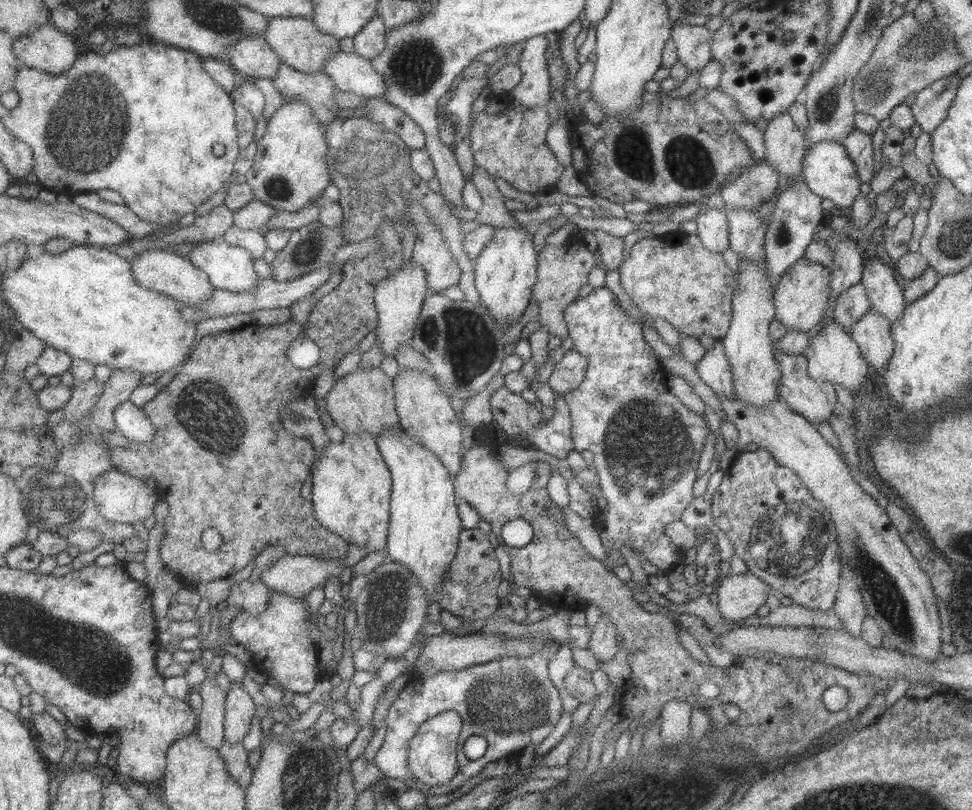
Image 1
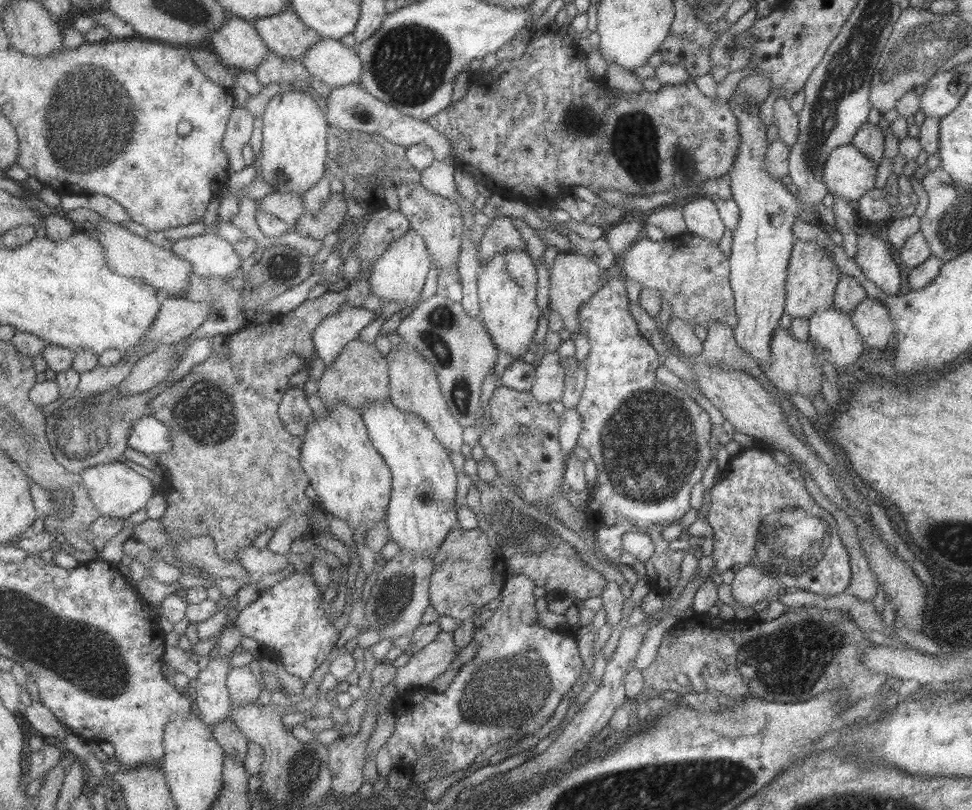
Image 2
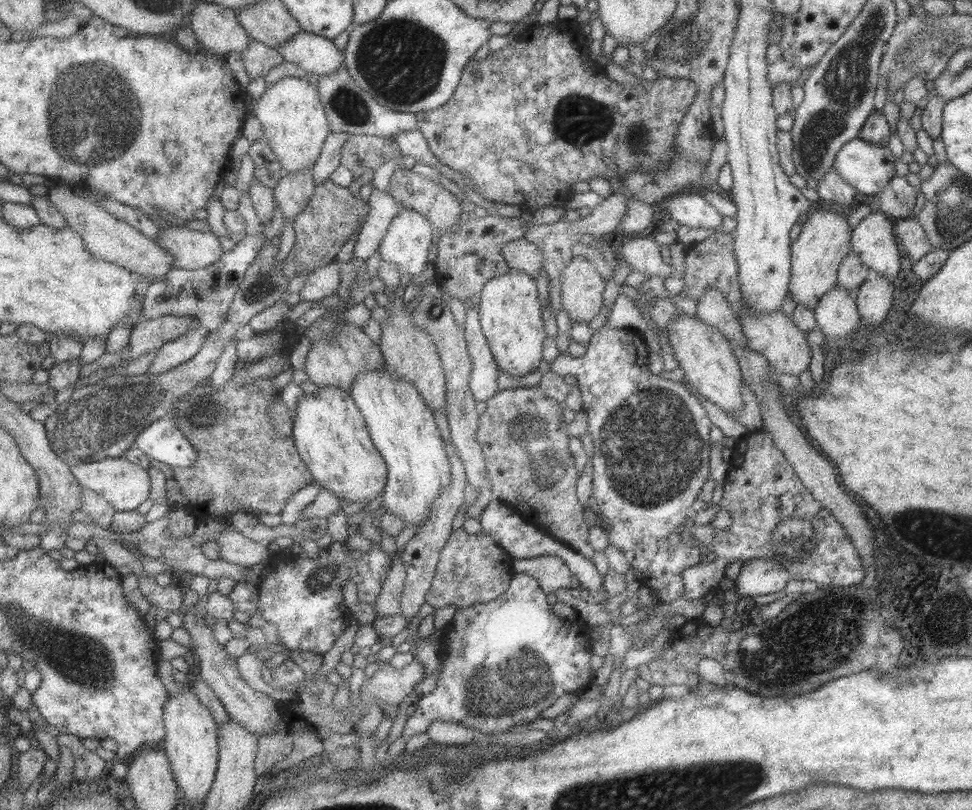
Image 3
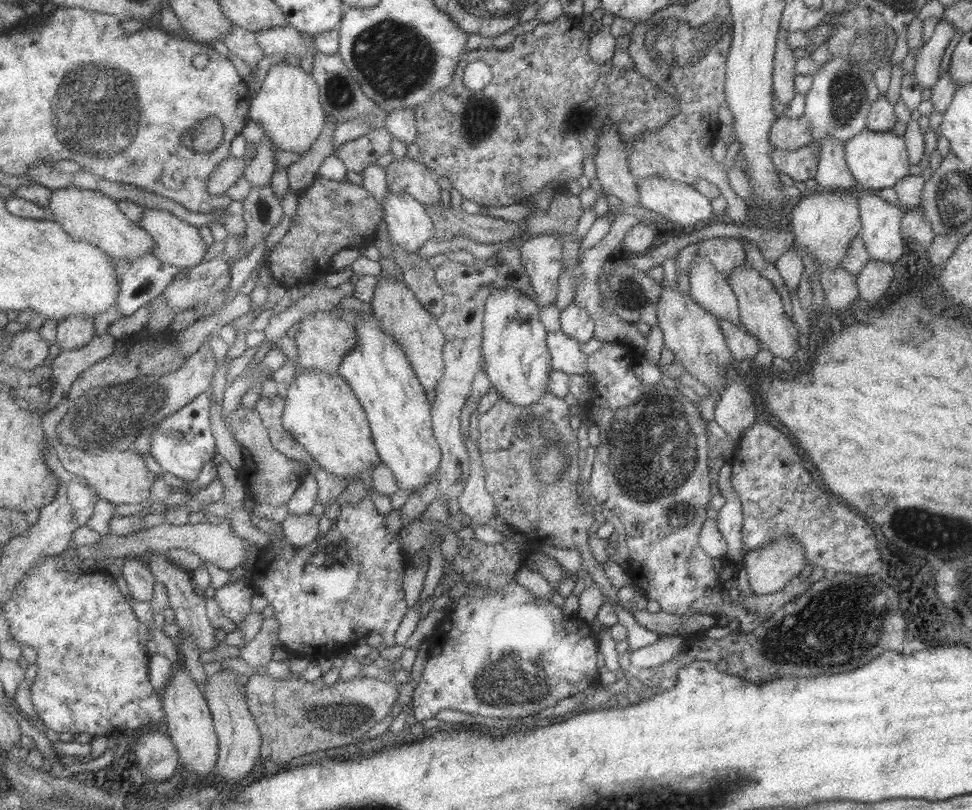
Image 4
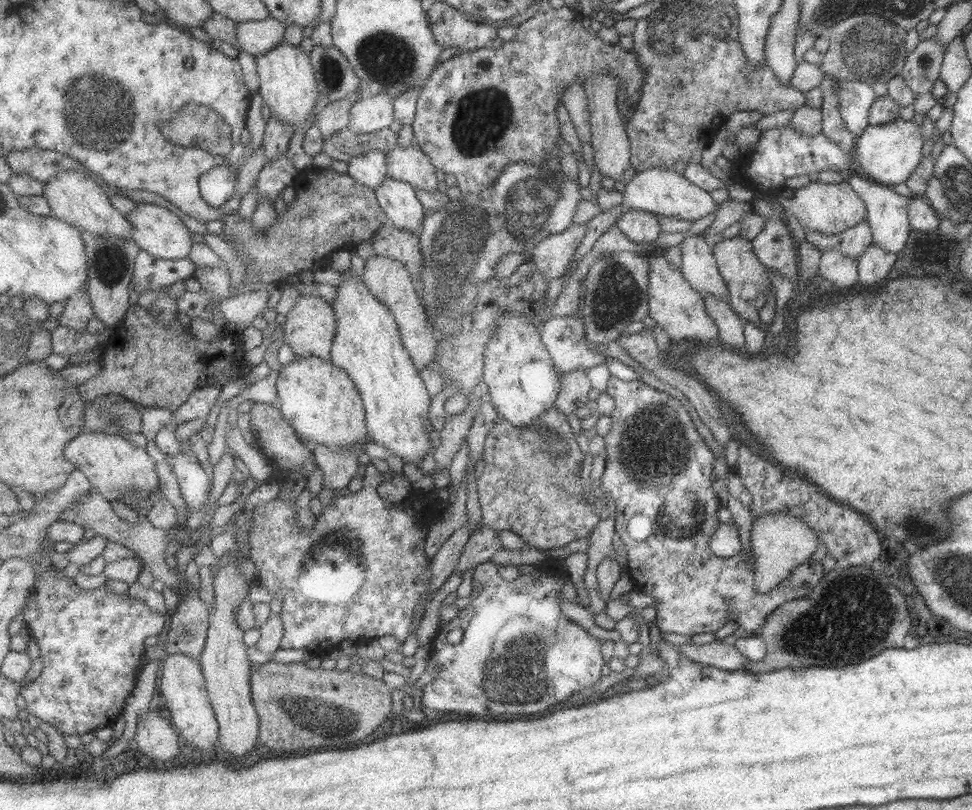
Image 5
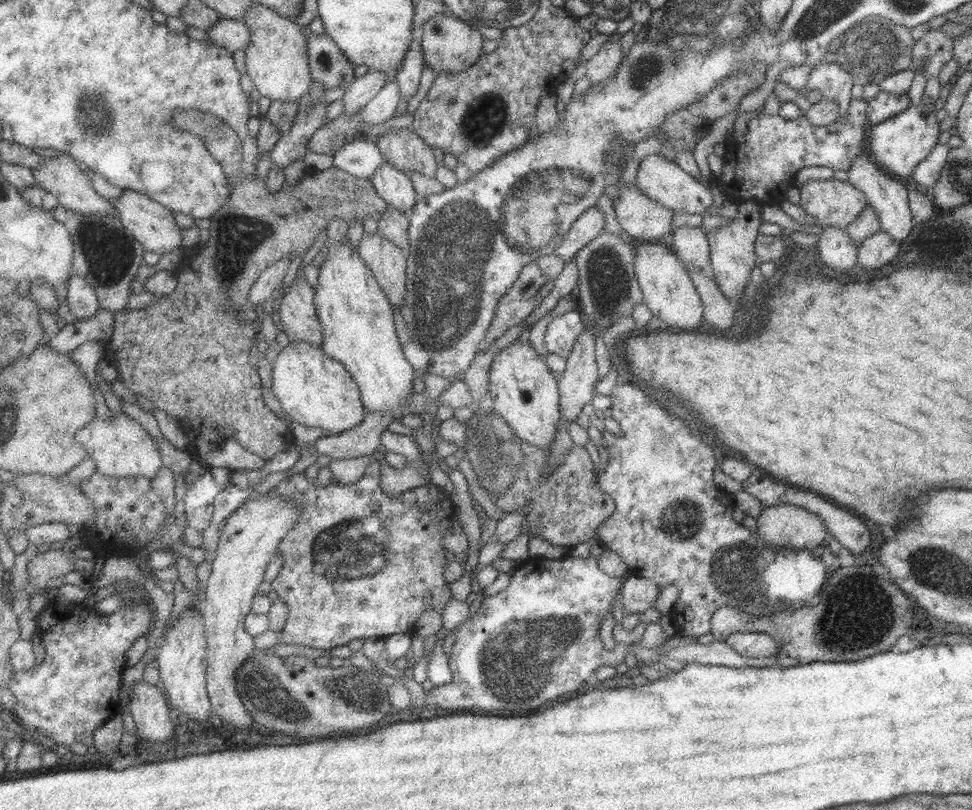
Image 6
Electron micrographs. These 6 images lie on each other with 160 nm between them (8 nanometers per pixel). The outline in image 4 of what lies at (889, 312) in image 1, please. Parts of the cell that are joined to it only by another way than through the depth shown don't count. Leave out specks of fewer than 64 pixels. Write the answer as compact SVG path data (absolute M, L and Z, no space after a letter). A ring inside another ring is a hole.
M856 187L856 189L859 191L857 198L860 225L862 226L858 236L863 240L864 247L871 259L893 264L903 252L905 237L900 224L905 210L897 204L885 202L873 190L865 187Z

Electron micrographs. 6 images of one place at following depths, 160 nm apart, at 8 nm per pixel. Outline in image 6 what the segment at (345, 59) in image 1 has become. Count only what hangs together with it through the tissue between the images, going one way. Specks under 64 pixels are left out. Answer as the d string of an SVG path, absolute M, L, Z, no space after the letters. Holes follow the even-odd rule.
M223 17L219 20L221 24L215 24L213 28L206 30L209 41L217 46L228 48L231 52L245 49L249 46L251 29L243 19L231 20Z

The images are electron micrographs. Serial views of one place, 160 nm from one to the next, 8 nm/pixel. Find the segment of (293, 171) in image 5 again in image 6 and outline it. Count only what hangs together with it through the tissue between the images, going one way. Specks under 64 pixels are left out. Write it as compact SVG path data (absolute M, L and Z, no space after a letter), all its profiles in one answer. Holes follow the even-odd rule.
M319 81L311 83L310 94L302 96L299 104L299 118L295 125L290 128L279 139L279 142L272 150L272 157L275 166L285 168L298 158L303 158L309 151L307 143L314 134L327 122L329 105L323 100L325 98L326 86Z

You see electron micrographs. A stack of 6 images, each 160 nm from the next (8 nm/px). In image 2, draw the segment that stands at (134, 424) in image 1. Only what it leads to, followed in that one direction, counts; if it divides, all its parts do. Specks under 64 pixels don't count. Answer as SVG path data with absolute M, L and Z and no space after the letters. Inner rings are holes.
M153 415L138 420L131 431L130 448L148 457L169 453L173 445L170 428Z

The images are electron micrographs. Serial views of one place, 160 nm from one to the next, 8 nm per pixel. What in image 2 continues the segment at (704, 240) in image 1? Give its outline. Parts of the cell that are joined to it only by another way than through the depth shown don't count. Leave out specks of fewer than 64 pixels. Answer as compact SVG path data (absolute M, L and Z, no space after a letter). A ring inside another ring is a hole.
M702 196L682 206L682 217L686 230L703 236L704 239L718 241L725 232L712 197Z

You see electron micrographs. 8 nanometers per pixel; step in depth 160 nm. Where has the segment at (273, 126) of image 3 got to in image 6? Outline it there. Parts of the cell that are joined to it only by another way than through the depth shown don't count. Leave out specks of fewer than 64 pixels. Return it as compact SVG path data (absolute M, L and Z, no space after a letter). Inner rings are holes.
M259 2L253 3L246 13L247 16L243 20L247 23L247 27L251 29L250 43L246 48L247 73L254 80L263 97L272 101L283 100L283 102L299 103L303 98L302 96L310 94L311 83L313 83L308 38L303 34L301 26L295 22L295 18L281 16L275 9Z

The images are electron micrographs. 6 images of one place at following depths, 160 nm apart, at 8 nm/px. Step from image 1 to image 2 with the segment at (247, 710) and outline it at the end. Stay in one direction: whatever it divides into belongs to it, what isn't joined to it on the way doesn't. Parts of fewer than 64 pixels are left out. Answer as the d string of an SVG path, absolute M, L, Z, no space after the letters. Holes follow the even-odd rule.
M249 665L235 667L228 674L228 687L233 700L233 705L246 705L257 701L262 695L262 678L253 674Z

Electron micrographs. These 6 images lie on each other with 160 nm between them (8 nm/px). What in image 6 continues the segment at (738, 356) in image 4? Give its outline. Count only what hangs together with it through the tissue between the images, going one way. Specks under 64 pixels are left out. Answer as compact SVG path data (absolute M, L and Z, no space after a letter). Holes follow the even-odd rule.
M700 268L686 269L693 286L699 295L702 306L702 318L705 322L719 330L727 330L731 326L734 308L729 305L729 299L724 296L715 281L701 272Z

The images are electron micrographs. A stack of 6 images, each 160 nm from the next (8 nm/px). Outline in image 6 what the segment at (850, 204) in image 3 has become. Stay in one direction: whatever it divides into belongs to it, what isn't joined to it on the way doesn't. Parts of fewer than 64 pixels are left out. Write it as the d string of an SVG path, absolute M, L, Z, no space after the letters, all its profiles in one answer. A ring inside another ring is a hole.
M819 61L812 65L807 82L798 92L807 95L810 91L819 90L822 98L837 102L839 106L838 120L846 115L852 88L852 76L842 69L842 65L837 62Z

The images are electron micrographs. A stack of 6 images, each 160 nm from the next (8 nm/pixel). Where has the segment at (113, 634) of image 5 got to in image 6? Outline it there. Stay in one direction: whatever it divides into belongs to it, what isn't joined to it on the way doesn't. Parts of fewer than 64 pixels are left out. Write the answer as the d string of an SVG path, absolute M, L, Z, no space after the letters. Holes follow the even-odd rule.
M51 601L50 605L39 615L39 633L46 646L46 659L25 672L15 672L8 684L16 697L17 705L12 712L24 726L37 730L42 735L52 738L54 744L73 746L77 742L87 747L96 744L95 731L114 717L122 714L121 686L123 671L127 662L127 650L137 642L137 638L146 637L154 625L155 611L149 602L132 604L119 610L105 619L98 610L88 609L86 603Z

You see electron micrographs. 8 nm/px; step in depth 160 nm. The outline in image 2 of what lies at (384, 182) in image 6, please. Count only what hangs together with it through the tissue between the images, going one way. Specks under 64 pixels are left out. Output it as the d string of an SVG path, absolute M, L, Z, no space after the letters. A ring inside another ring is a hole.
M411 228L406 235L391 243L386 251L379 258L379 262L374 265L369 278L372 290L375 296L383 298L385 303L396 300L409 306L419 298L419 292L421 292L423 282L425 282L429 265L432 264L426 241L423 240L422 236L419 236L415 229Z

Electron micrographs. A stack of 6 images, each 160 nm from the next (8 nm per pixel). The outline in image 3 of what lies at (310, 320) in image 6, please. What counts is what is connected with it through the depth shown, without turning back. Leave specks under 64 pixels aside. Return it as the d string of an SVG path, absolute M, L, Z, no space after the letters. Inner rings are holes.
M347 323L336 333L327 338L311 343L303 369L310 381L318 387L341 387L351 391L354 380L369 369L380 369L387 365L386 356L380 347L375 344L359 326Z

